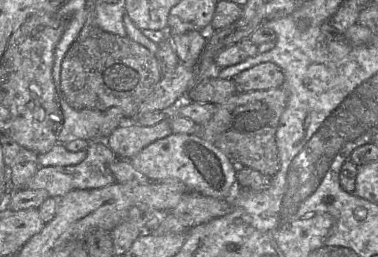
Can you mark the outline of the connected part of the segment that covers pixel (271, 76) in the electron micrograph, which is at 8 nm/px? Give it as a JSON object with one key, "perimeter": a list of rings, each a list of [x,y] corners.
{"perimeter":[[[265,62],[251,67],[233,79],[237,93],[268,90],[283,86],[282,70],[274,63]]]}

